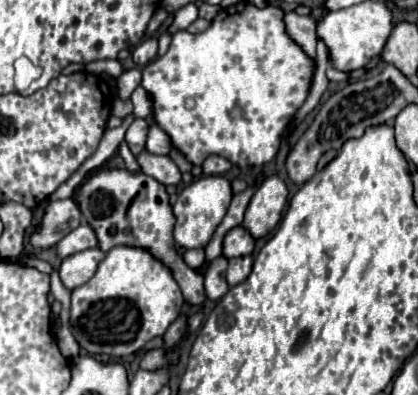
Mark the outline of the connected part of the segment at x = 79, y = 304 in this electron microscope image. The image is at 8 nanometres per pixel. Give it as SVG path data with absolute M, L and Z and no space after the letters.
M120 245L106 253L106 259L98 265L94 277L88 283L72 291L68 327L74 339L78 341L78 345L86 349L90 355L126 357L136 353L142 345L146 345L154 337L160 337L168 329L168 325L180 315L182 305L184 305L184 299L182 299L180 287L174 281L168 267L164 267L158 259L154 259L144 249Z

